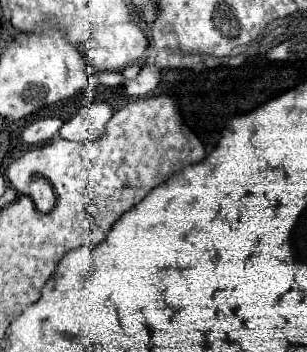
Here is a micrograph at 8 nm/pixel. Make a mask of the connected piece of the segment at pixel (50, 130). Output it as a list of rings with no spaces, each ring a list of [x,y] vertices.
[[[41,118],[23,130],[21,140],[29,146],[37,146],[45,140],[51,140],[59,132],[61,126],[63,126],[63,120],[59,118]]]

